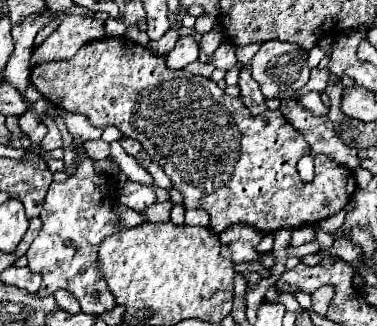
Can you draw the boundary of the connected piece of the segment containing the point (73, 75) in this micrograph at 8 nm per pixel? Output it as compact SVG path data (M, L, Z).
M126 36L88 42L72 60L32 68L30 82L54 106L84 114L96 128L112 124L124 136L138 140L148 156L162 166L174 188L184 196L184 210L202 208L210 214L210 230L214 234L220 234L232 224L254 226L262 234L318 224L320 220L344 210L356 190L354 172L324 154L314 156L314 180L300 180L296 162L310 154L310 148L304 136L284 120L280 110L268 110L264 116L254 118L240 98L228 96L210 78L202 78L186 70L170 70L164 58L154 56L148 48L134 44Z

